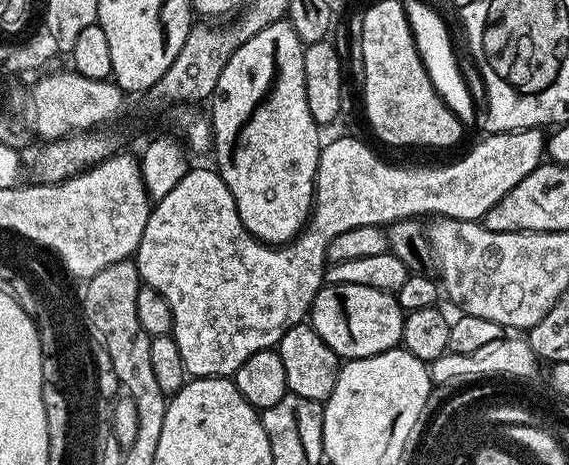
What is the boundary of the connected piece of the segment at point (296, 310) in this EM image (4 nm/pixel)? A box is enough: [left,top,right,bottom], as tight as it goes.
[135,128,547,378]

